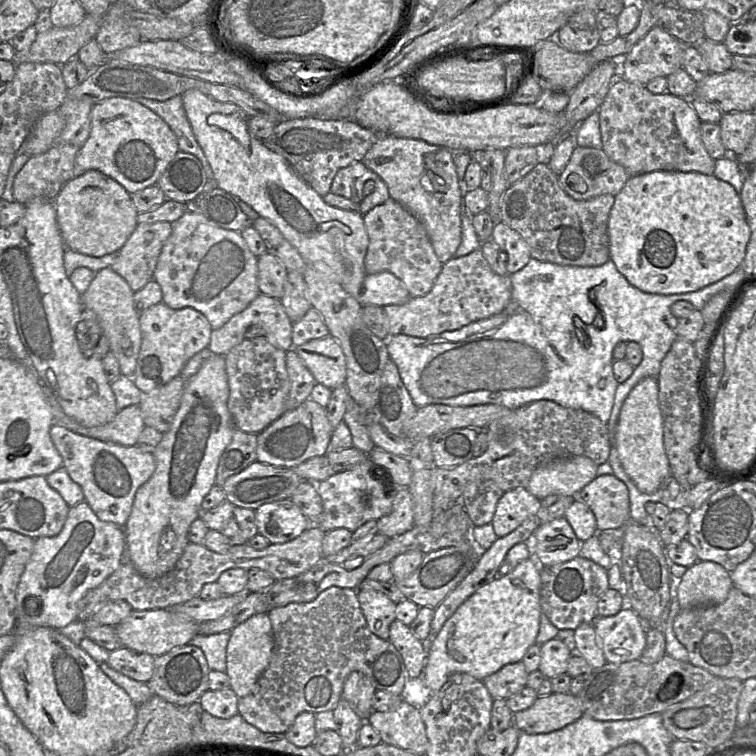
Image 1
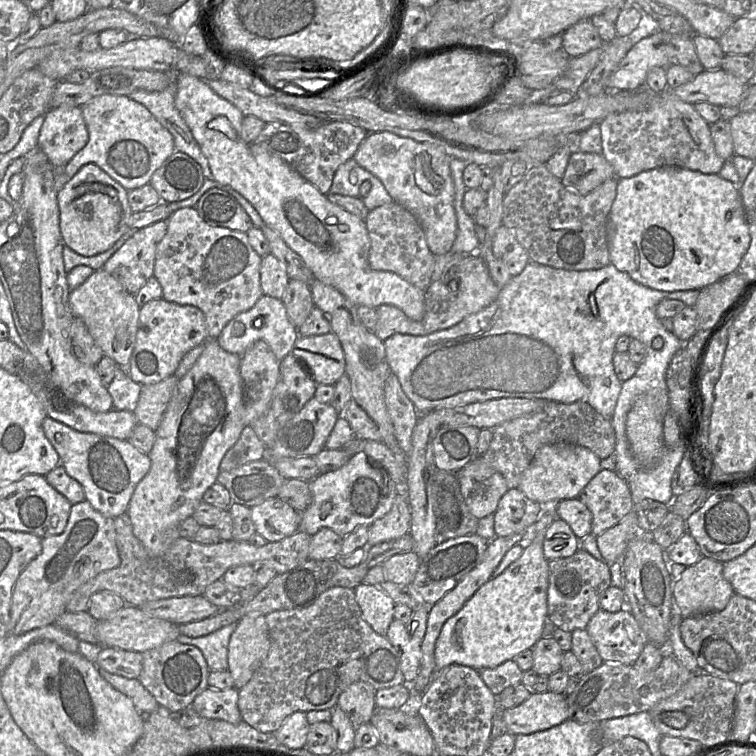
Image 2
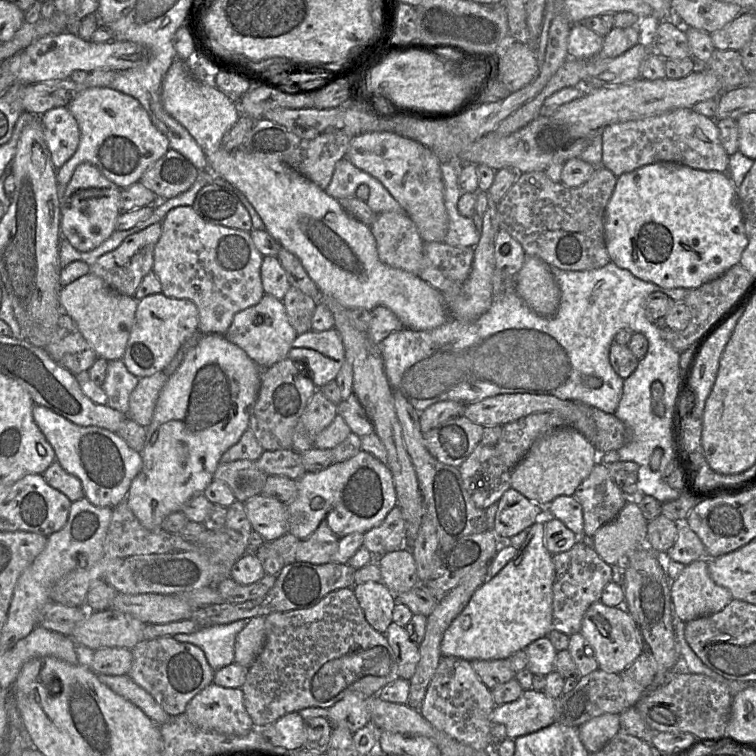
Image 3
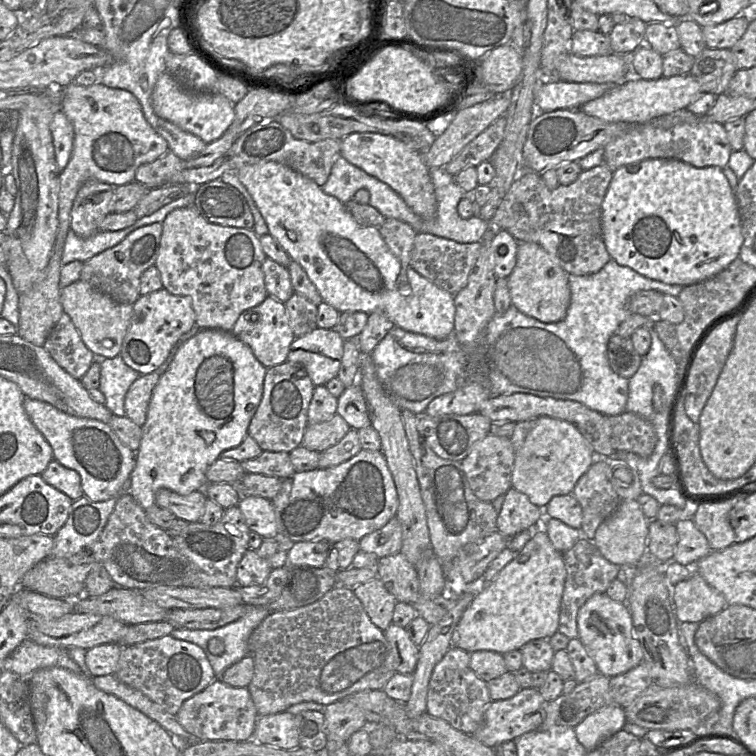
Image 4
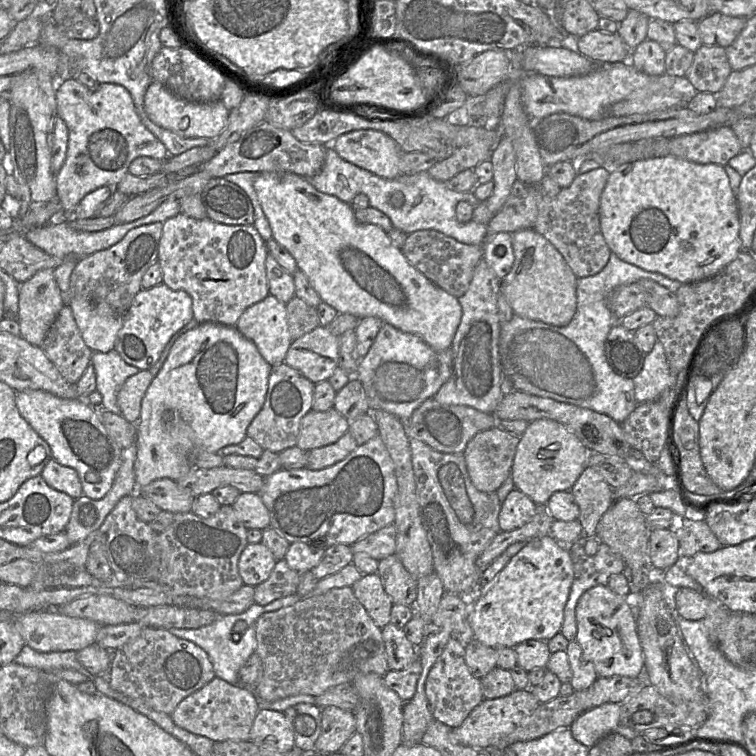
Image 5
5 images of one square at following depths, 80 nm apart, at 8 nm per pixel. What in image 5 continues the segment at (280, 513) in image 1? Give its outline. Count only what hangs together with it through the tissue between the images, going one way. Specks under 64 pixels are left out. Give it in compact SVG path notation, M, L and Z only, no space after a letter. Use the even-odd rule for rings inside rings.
M240 493L231 505L247 529L264 530L270 526L270 514L258 493Z

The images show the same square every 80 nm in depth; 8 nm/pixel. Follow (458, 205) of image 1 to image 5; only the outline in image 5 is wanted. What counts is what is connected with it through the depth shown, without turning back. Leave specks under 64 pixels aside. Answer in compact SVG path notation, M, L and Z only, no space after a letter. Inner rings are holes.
M370 129L354 130L340 135L330 145L345 161L348 161L362 169L365 169L379 177L386 179L394 179L401 175L399 170L399 161L402 156L402 153L406 152L402 152L399 145L391 137L389 137L383 132Z

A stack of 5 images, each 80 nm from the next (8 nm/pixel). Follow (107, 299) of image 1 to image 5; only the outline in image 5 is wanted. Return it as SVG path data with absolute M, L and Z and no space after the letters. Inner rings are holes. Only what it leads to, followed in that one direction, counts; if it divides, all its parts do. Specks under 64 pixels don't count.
M71 297L66 304L72 310L84 342L93 352L107 353L115 349L125 315L105 303L91 302L83 297Z

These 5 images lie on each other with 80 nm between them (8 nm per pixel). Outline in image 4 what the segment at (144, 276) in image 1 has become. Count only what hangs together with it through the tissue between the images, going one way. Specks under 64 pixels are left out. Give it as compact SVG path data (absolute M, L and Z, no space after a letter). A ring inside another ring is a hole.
M160 222L136 229L115 246L83 262L80 279L119 303L133 305L140 296L142 273L155 264L161 233Z

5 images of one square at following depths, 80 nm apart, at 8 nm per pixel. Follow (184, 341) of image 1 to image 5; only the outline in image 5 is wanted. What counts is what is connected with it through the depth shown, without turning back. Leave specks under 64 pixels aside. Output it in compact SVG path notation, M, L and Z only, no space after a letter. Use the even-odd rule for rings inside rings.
M164 283L141 289L125 314L115 349L127 364L139 370L150 370L159 360L171 337L193 318L192 298L185 291L172 290Z

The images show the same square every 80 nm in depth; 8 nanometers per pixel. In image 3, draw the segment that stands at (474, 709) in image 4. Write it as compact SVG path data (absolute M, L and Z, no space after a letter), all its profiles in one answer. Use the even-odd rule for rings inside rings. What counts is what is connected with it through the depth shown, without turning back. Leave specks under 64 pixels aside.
M442 656L418 710L438 730L457 741L477 750L490 750L490 715L495 706L490 689L479 679L471 661Z

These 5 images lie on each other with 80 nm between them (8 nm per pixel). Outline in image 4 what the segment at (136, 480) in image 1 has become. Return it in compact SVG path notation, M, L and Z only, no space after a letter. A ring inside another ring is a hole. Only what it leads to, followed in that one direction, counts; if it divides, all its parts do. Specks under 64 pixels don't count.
M26 397L24 409L34 426L44 436L53 450L54 459L64 467L75 470L81 478L81 489L84 495L93 502L106 501L121 496L123 488L135 467L135 452L124 445L110 426L99 420L80 418L66 414L51 404Z

